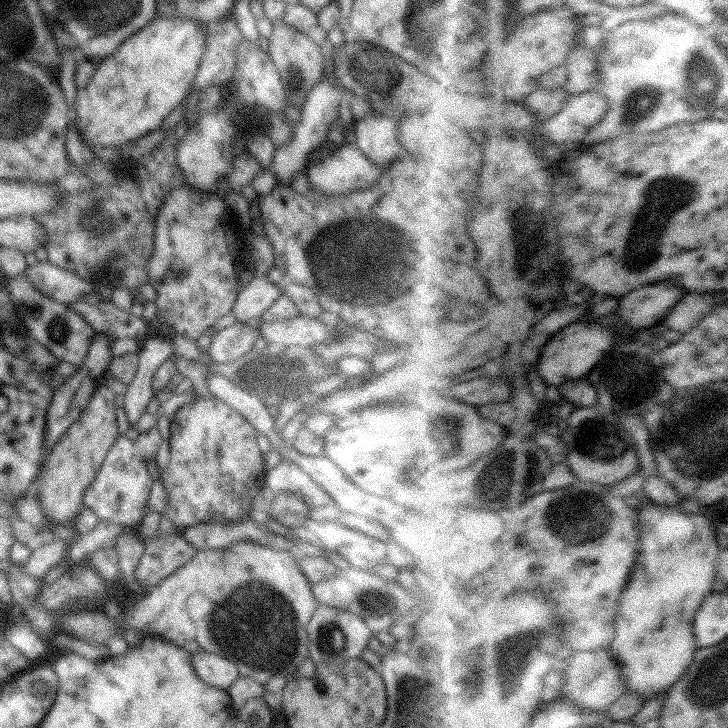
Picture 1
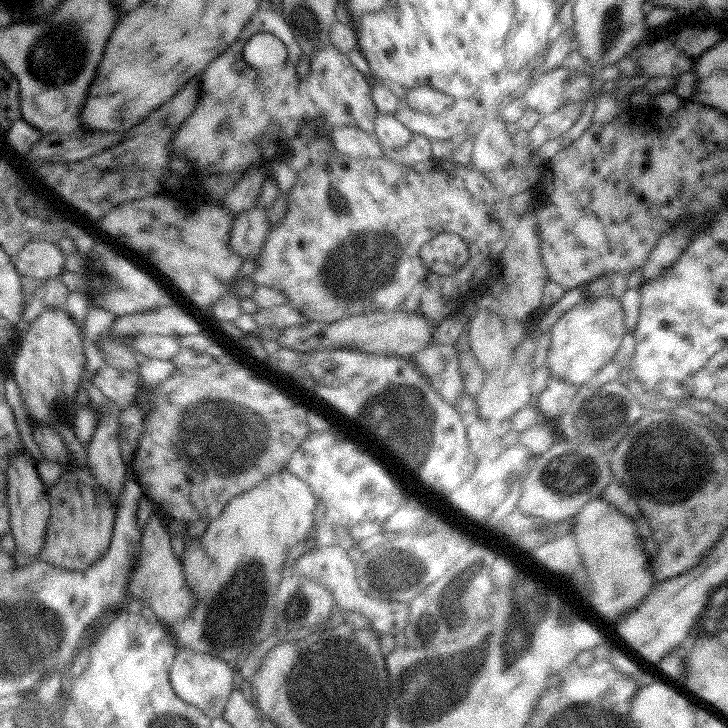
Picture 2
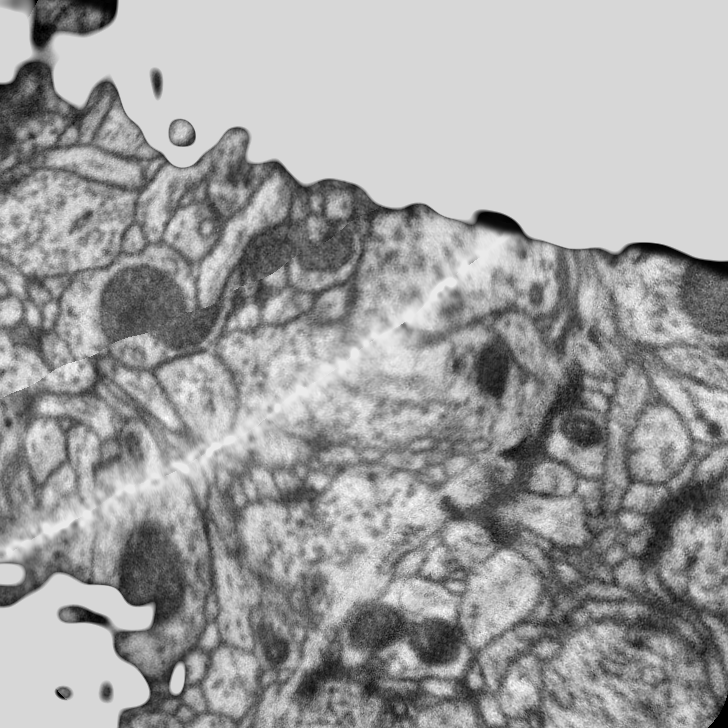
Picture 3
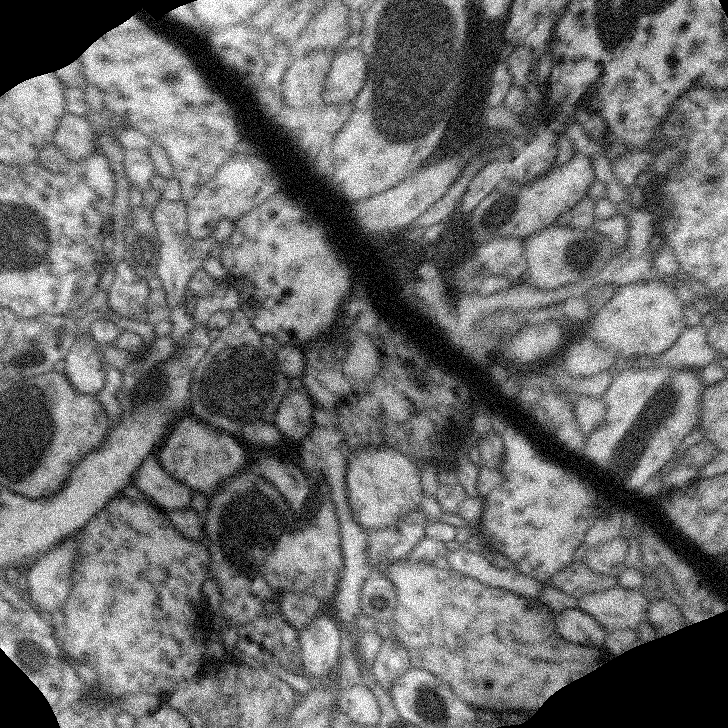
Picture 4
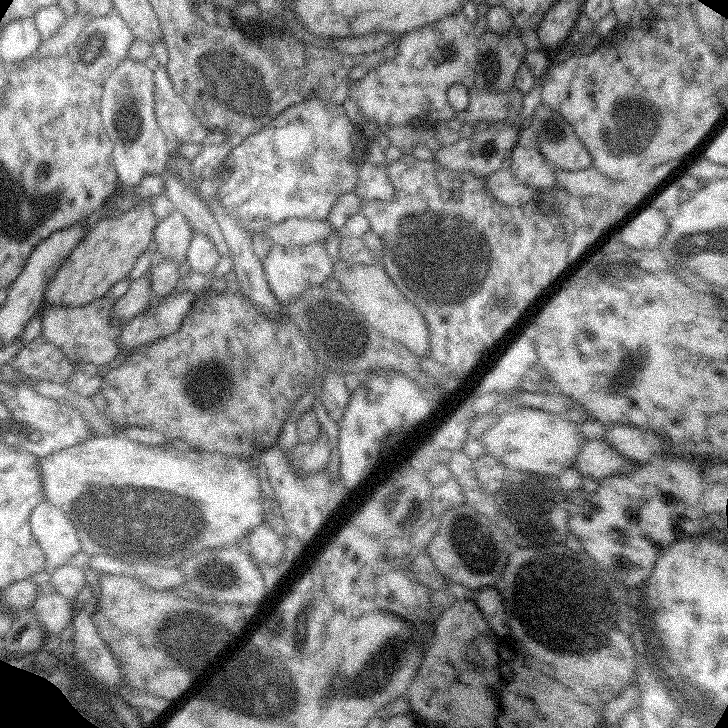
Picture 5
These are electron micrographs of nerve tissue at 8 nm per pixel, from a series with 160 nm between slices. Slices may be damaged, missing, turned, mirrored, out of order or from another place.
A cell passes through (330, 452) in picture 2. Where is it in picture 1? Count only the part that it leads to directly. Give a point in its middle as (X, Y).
(361, 551)

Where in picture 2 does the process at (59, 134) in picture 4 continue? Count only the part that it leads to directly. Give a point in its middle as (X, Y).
(240, 119)

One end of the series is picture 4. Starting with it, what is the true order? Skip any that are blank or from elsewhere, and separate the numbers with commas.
4, 3, 2, 5, 1

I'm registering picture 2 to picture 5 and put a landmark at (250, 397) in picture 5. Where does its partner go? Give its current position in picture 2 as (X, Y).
(269, 429)

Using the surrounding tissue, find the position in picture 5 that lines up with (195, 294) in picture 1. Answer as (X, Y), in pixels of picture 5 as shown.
(278, 191)

